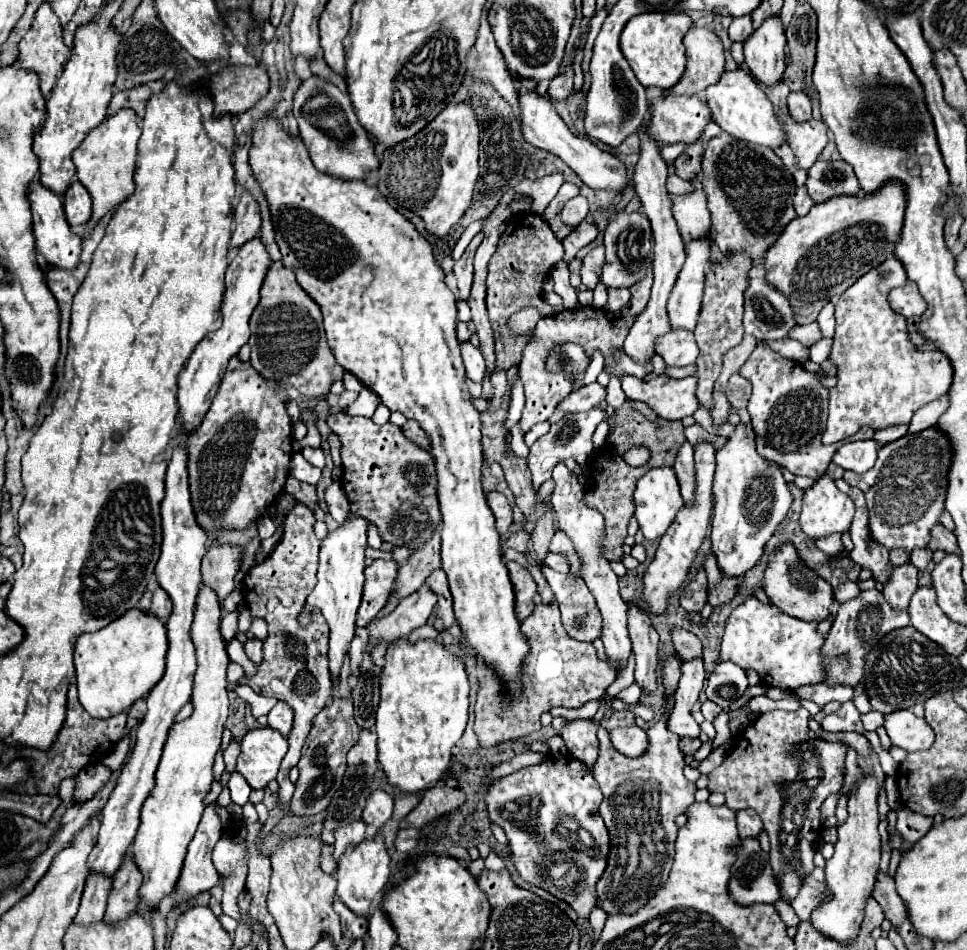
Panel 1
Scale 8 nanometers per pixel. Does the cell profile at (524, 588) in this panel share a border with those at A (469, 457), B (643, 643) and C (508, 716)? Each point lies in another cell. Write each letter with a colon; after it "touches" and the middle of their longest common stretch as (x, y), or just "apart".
A: touches (514, 591)
B: apart
C: touches (529, 614)

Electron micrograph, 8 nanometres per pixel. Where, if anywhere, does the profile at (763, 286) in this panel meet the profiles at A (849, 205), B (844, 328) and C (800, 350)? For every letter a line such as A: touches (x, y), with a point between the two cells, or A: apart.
A: touches (776, 287)
B: apart
C: touches (775, 339)

